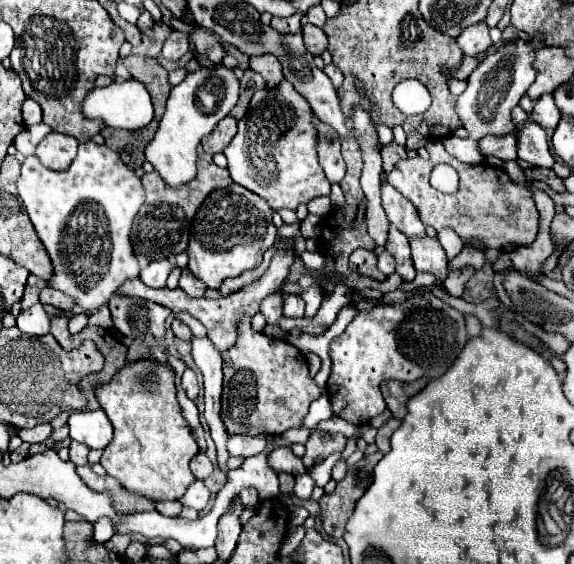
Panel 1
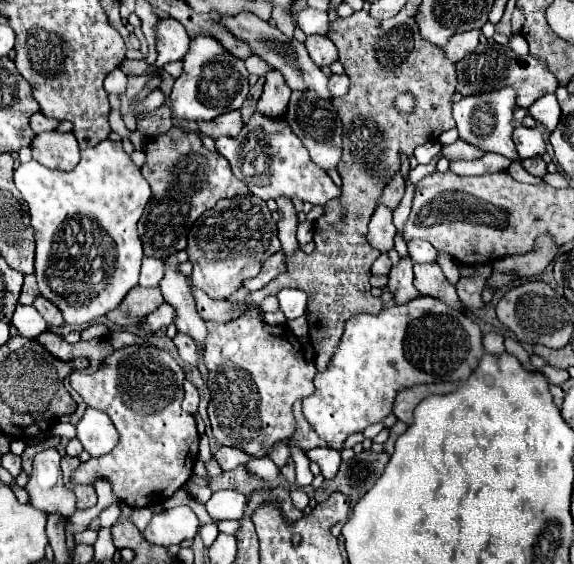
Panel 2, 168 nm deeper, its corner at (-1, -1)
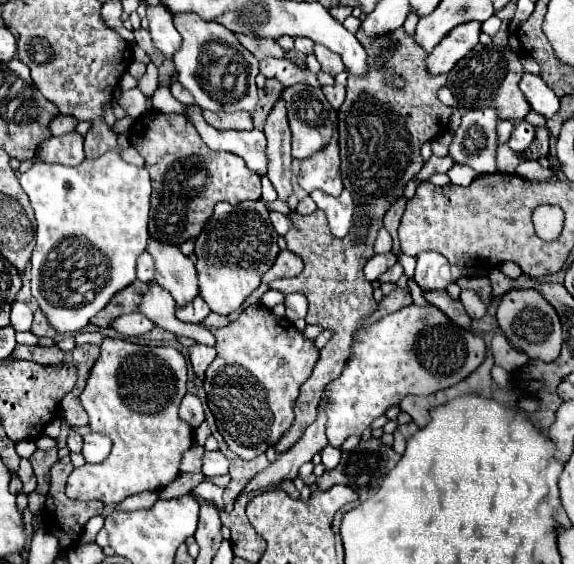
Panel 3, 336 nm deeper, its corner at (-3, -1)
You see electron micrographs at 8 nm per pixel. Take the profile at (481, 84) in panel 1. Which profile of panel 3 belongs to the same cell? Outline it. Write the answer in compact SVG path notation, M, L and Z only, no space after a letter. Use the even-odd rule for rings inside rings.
M495 108L465 110L455 132L455 140L449 146L449 154L455 158L455 162L475 168L477 174L497 172L497 124L499 114Z

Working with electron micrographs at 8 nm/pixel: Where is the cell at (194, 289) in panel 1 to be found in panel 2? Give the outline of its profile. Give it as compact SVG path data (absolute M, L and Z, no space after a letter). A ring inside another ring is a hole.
M195 288L195 304L197 304L197 314L201 314L205 320L217 320L217 322L229 322L241 316L241 310L231 304L231 302L217 302L209 300L205 292Z

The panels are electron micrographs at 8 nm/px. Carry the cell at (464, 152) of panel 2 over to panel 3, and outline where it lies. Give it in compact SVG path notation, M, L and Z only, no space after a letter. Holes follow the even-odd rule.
M447 154L447 156L431 156L431 158L425 162L423 170L417 174L417 180L423 182L423 180L427 180L433 172L447 172L453 164L455 164L455 160L453 160L449 154Z

